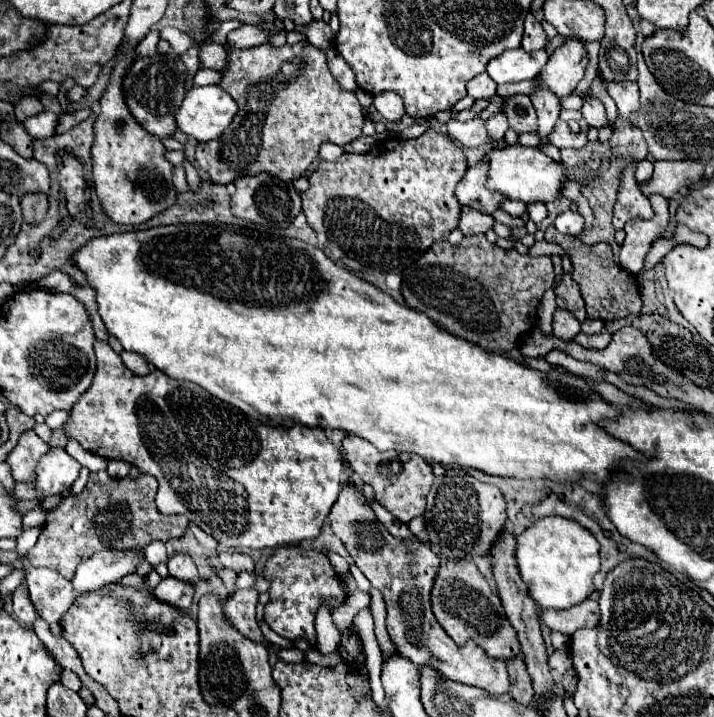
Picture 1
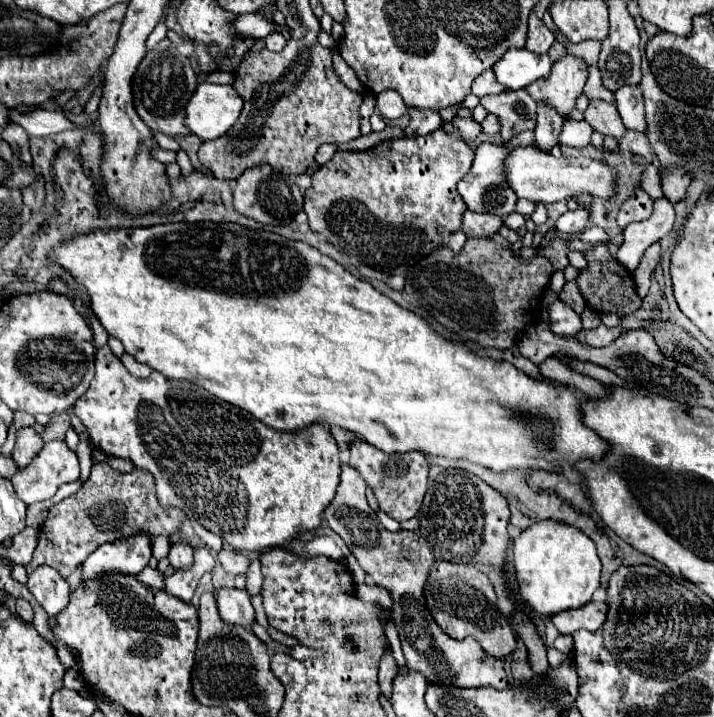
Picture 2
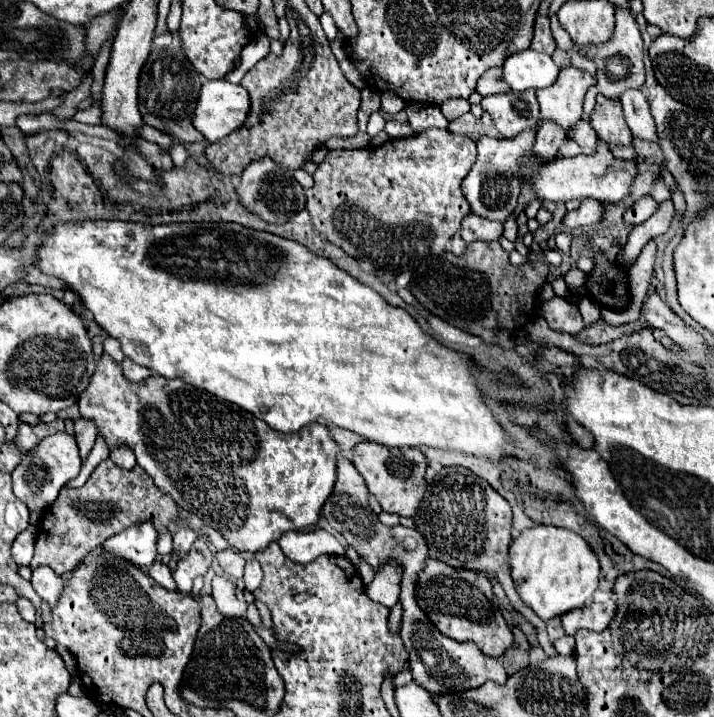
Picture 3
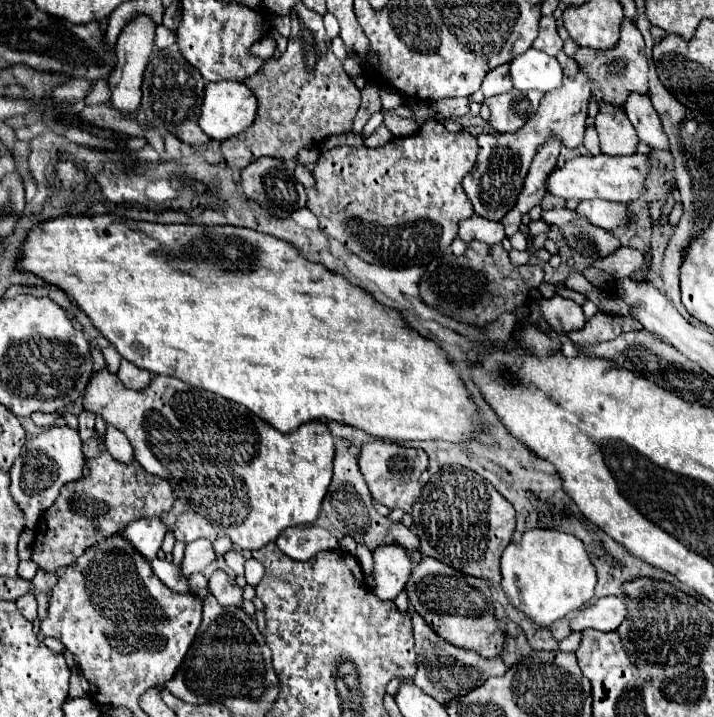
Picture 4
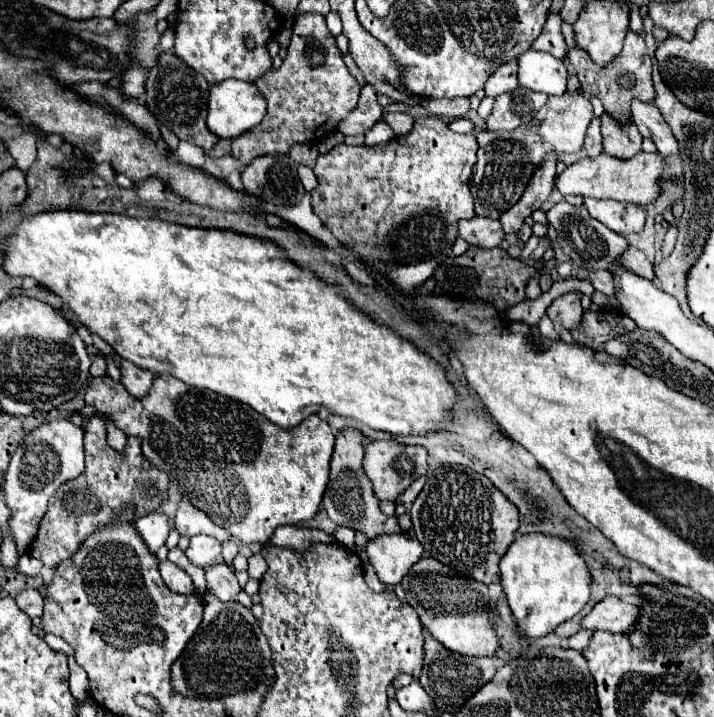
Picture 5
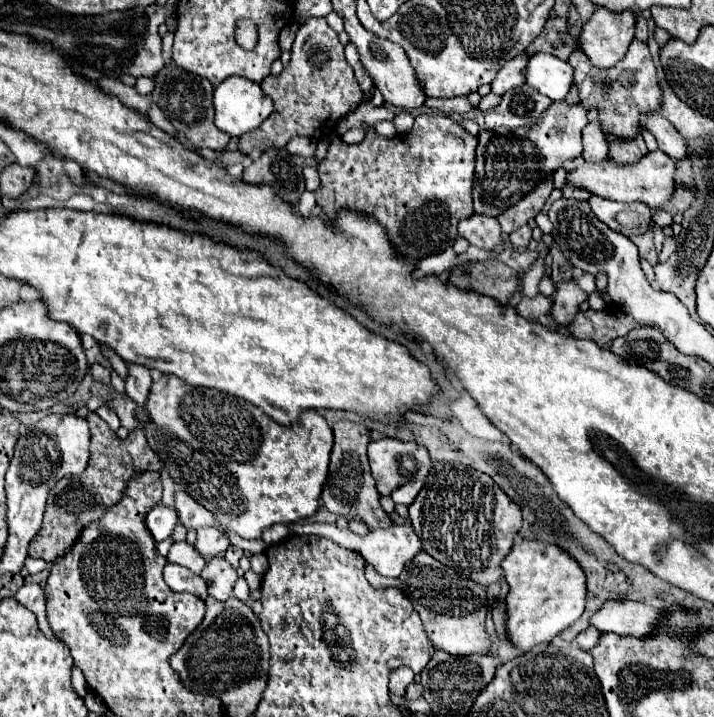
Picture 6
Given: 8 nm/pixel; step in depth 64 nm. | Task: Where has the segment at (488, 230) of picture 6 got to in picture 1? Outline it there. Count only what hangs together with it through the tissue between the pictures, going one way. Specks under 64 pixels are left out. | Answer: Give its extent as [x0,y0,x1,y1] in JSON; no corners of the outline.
[460,208,494,236]

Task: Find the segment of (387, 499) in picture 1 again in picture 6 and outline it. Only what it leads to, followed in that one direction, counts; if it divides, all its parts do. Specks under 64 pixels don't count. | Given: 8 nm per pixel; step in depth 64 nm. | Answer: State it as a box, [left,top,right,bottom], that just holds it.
[368,438,430,496]

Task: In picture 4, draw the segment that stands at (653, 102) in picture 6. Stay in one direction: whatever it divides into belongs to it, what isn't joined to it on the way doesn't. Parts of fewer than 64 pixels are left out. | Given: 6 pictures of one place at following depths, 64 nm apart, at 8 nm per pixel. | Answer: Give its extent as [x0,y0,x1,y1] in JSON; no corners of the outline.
[574,20,648,108]

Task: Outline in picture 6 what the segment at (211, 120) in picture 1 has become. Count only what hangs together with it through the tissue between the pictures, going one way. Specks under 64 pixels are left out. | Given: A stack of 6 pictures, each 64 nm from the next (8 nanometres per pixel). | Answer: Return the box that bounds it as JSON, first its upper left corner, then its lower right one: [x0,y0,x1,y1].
[214,76,274,136]

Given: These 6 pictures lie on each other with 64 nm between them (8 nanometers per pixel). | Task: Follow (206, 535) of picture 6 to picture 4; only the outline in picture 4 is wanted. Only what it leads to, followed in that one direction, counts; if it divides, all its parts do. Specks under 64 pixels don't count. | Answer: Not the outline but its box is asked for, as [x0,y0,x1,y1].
[182,538,216,578]

